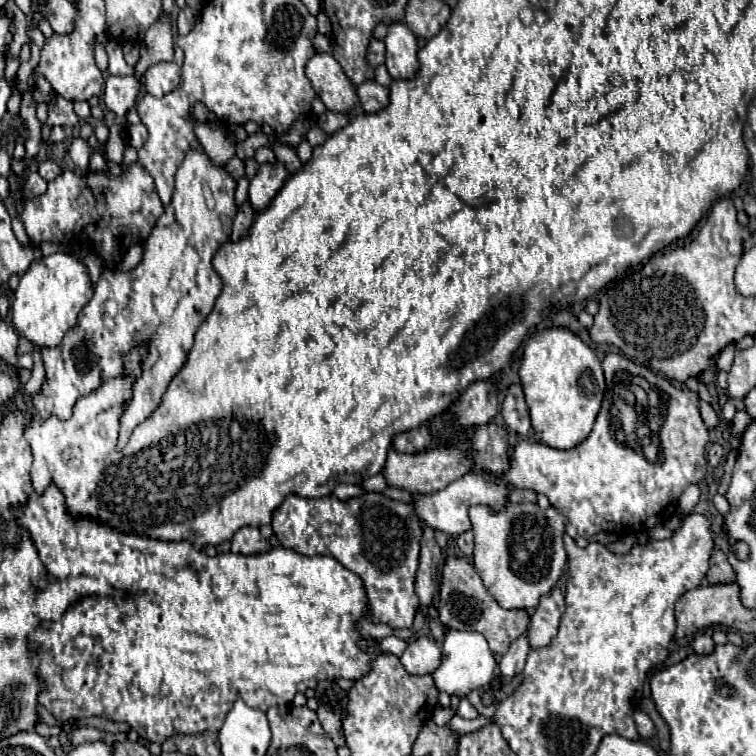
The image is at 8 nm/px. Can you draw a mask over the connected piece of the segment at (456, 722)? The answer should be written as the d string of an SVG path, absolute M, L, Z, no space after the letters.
M453 715L453 719L451 719L449 725L461 735L461 733L477 731L477 729L481 729L483 725L489 725L489 723L493 723L493 719L491 719L491 717L485 717L485 715L479 715L479 717L473 719L473 721L467 721L467 719L461 719L459 715Z

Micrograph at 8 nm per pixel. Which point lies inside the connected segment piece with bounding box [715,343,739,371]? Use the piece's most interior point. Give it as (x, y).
(724, 360)

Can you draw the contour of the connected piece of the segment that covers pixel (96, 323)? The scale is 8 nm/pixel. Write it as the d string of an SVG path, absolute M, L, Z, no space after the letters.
M191 149L185 155L185 161L177 169L175 175L175 193L171 203L164 208L163 215L157 219L155 229L151 229L147 241L143 243L143 259L139 265L127 273L101 273L101 279L95 285L93 299L81 311L77 323L63 337L63 341L55 349L47 349L43 353L45 363L45 381L41 389L33 395L33 405L39 417L47 419L51 415L61 421L69 419L73 413L73 405L79 397L95 391L104 378L125 377L123 357L135 347L145 345L147 355L141 361L141 377L133 383L133 397L123 405L123 413L119 417L119 443L117 449L123 449L133 433L133 429L143 423L163 401L163 393L171 379L185 365L187 355L193 347L193 337L203 323L203 319L211 313L215 299L221 293L221 279L213 269L213 257L217 249L230 238L233 217L235 217L235 181L229 177L225 167L215 165L203 151Z

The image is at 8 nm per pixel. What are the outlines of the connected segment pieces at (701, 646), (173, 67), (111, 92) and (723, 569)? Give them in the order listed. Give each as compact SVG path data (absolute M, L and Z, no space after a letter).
M699 633L699 635L695 635L695 639L691 641L691 647L693 647L695 653L711 653L713 647L715 647L715 643L713 643L711 635Z
M155 63L143 75L143 87L155 97L163 97L173 91L181 81L181 69L177 63Z
M109 75L105 79L103 103L117 117L125 117L125 113L135 105L137 95L139 95L139 81L135 77Z
M717 551L711 555L711 567L707 571L707 581L717 585L717 583L733 583L735 581L735 571L731 569L731 563L725 553Z

